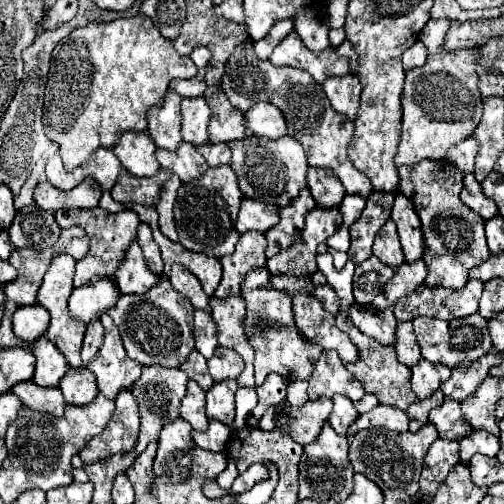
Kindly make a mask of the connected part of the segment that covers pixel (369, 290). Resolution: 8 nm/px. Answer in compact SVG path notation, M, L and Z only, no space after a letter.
M369 257L355 265L353 275L353 295L359 305L369 305L379 293L383 293L385 283L393 277L393 269L381 263L377 257Z

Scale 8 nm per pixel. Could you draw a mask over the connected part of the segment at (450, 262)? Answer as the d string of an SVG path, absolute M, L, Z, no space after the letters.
M421 161L419 165L399 169L397 193L403 193L409 201L413 201L413 207L423 225L423 237L427 245L423 261L429 267L425 283L429 287L463 289L469 279L469 269L491 257L485 241L485 221L467 205L463 205L459 199L461 189L463 173L449 161Z

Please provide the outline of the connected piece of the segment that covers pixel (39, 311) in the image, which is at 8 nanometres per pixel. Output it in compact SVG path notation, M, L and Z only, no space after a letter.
M31 305L31 307L19 307L13 315L13 331L15 337L25 343L33 345L43 333L47 331L49 325L49 313L41 305Z

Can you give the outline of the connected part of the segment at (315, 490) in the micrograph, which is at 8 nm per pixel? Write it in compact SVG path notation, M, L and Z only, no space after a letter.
M323 425L319 437L309 443L303 451L303 457L299 461L299 499L315 499L315 501L329 501L333 499L335 503L339 501L345 501L349 495L351 495L351 489L353 489L353 469L351 469L351 463L349 463L349 441L347 437L341 437L337 435L331 425Z

